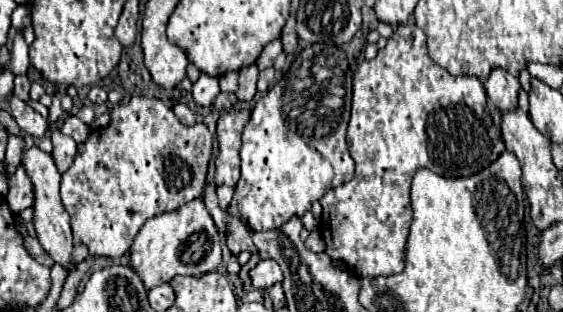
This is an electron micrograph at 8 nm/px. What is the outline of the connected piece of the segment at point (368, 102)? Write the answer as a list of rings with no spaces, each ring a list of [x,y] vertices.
[[[402,24],[396,28],[394,36],[388,40],[386,48],[378,50],[378,56],[374,60],[362,60],[358,64],[358,70],[354,72],[354,98],[352,98],[352,116],[350,116],[350,124],[348,124],[348,146],[350,146],[350,154],[356,162],[356,174],[354,180],[350,180],[348,184],[342,184],[338,188],[328,190],[322,198],[322,220],[320,220],[320,234],[326,242],[326,254],[330,258],[342,260],[358,278],[374,278],[374,276],[388,276],[388,274],[400,274],[404,270],[404,250],[406,250],[406,238],[408,238],[408,230],[412,224],[412,206],[410,206],[410,182],[416,174],[416,170],[420,168],[428,168],[440,176],[446,178],[462,178],[468,174],[476,174],[480,170],[484,170],[484,166],[490,166],[502,152],[504,152],[504,142],[500,136],[500,130],[494,126],[490,110],[488,110],[488,102],[486,102],[486,94],[484,94],[484,86],[478,78],[472,76],[452,76],[448,74],[444,68],[440,68],[426,50],[426,34],[424,30],[420,30],[418,26],[408,26]]]

